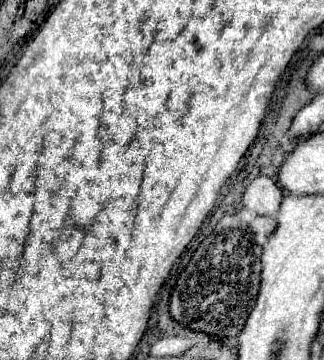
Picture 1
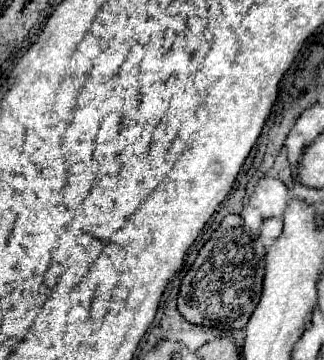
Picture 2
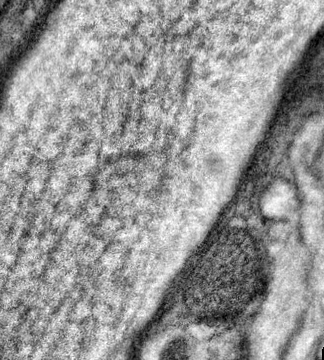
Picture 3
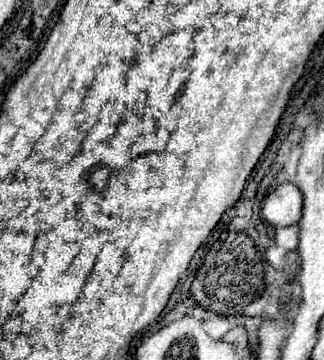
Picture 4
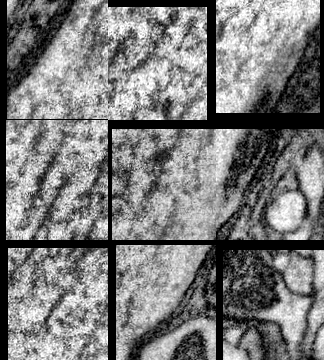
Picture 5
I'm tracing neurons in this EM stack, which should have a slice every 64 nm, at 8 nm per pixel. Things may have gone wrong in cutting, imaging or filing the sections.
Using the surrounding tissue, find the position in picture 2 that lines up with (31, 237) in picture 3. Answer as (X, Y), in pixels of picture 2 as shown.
(33, 236)

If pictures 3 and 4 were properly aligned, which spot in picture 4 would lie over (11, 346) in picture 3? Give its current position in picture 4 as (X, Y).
(7, 348)

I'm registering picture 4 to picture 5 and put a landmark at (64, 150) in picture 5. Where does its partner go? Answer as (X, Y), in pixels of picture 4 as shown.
(57, 153)

